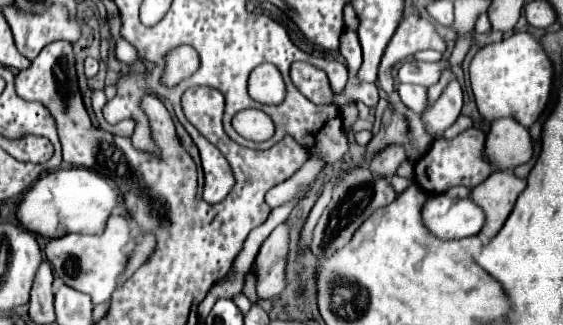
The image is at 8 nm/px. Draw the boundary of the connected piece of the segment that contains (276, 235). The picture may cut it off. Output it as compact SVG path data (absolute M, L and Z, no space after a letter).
M279 225L261 245L253 269L257 277L259 299L275 299L285 287L285 259L287 259L287 225Z

